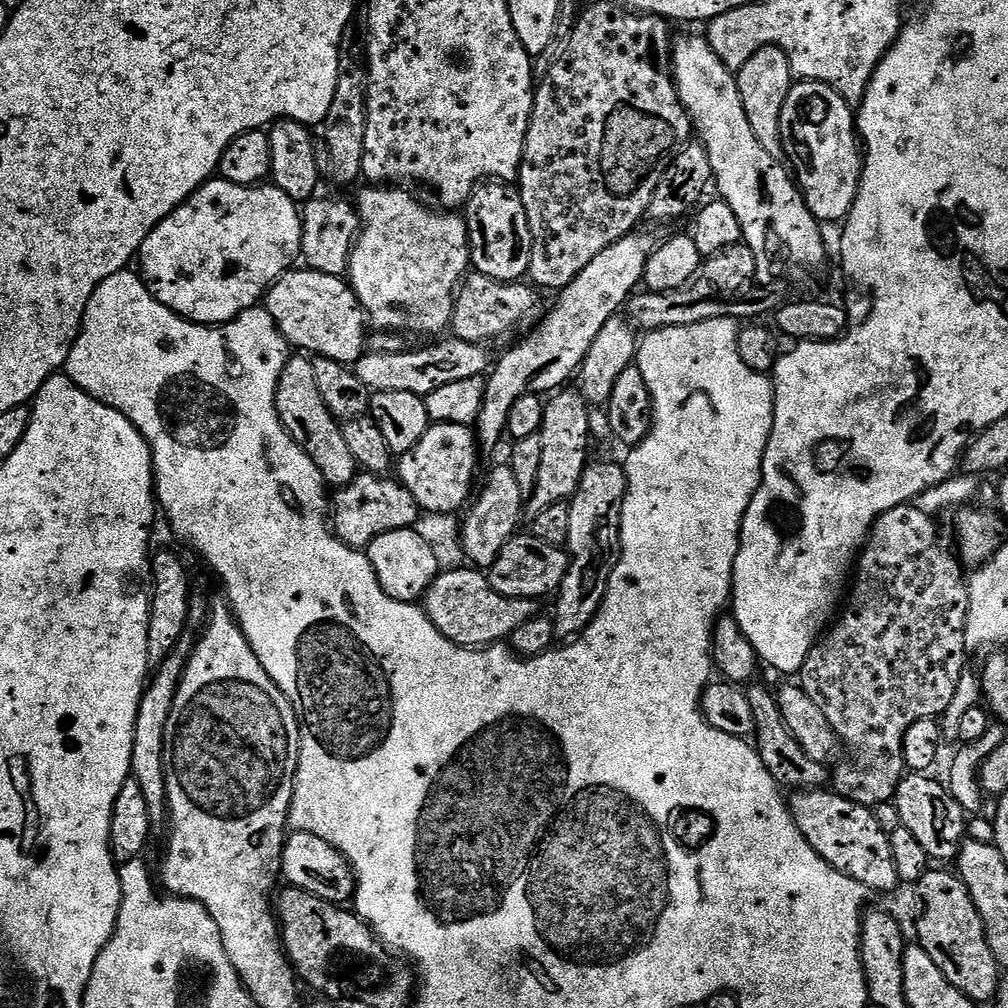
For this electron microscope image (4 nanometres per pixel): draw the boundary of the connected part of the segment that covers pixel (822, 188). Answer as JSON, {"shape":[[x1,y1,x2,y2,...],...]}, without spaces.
{"shape":[[800,80,793,83,786,94,786,106,782,106,780,137,784,156,804,194,810,214,814,214,814,218,825,225,839,225,847,220,860,189,862,175,862,144,858,139,858,120,854,115,853,105,845,102,830,86,817,80]]}

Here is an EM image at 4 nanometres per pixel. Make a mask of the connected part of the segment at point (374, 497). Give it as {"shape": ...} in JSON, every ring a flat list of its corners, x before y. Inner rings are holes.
{"shape":[[360,474,347,488,339,489,335,493,330,504,330,524,334,535,349,548,367,549,374,538,390,530,413,527,417,523,415,520,422,516,422,509,410,490,406,490,395,479,384,479,388,478,380,474]]}

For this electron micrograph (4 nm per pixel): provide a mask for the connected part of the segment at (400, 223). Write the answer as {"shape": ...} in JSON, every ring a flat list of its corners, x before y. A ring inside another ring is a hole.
{"shape":[[400,186,364,187,368,188,361,190,358,203,362,227,352,248,346,273,346,279,352,285,352,293,358,298,373,329,403,333,412,338,439,337,439,332,447,324,449,327,453,323,456,293,470,272,467,219,452,210,427,208,422,201,403,192]]}

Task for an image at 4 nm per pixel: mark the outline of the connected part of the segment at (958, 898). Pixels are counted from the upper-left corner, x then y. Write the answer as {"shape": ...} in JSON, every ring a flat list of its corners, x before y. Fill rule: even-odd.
{"shape":[[929,870,915,884,916,900,920,903,916,908,915,939,930,954,930,962,946,974,950,986,962,990,978,1006,984,1006,987,1000,995,1001,1002,973,994,962,994,954,990,954,990,946,986,946,986,930,982,918,978,918,974,898,970,898,970,890,966,890,959,875,949,872]]}

